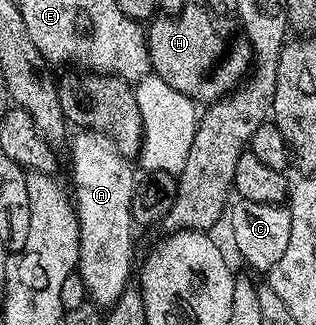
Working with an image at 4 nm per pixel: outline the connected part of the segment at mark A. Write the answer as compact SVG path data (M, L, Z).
M104 137L93 138L97 139L77 139L73 143L73 191L71 187L71 195L75 200L77 224L81 234L76 274L83 277L86 296L98 307L108 309L119 301L122 293L125 292L125 288L130 286L129 274L132 271L134 274L135 271L135 263L133 267L134 164L123 158L108 139Z

